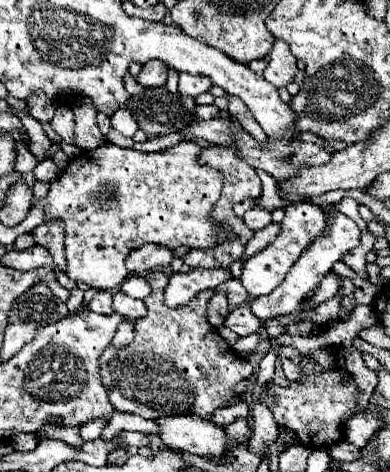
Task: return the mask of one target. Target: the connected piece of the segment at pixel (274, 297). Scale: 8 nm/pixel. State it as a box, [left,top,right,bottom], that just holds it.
[250,211,360,321]

